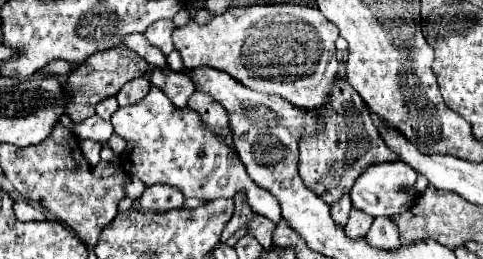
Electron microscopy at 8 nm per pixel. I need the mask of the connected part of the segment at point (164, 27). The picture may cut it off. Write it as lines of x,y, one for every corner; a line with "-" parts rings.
164,19
150,25
146,29
144,36
149,43
158,47
167,57
174,49
172,40
172,32
174,29
175,25
173,21
171,19

